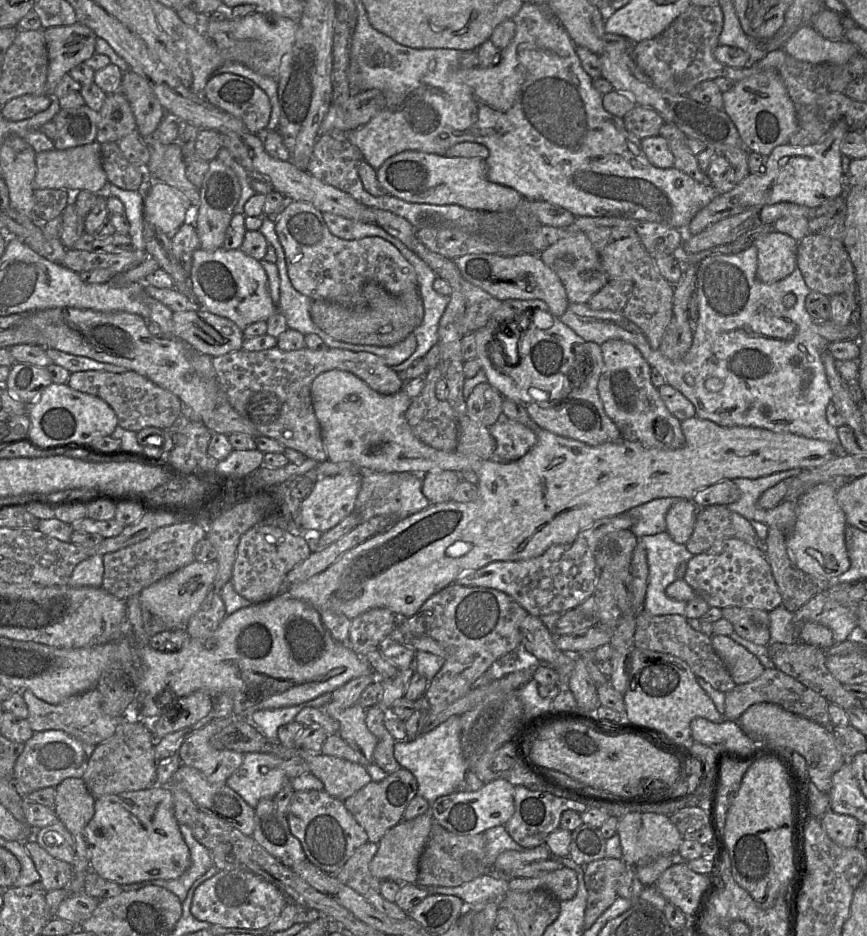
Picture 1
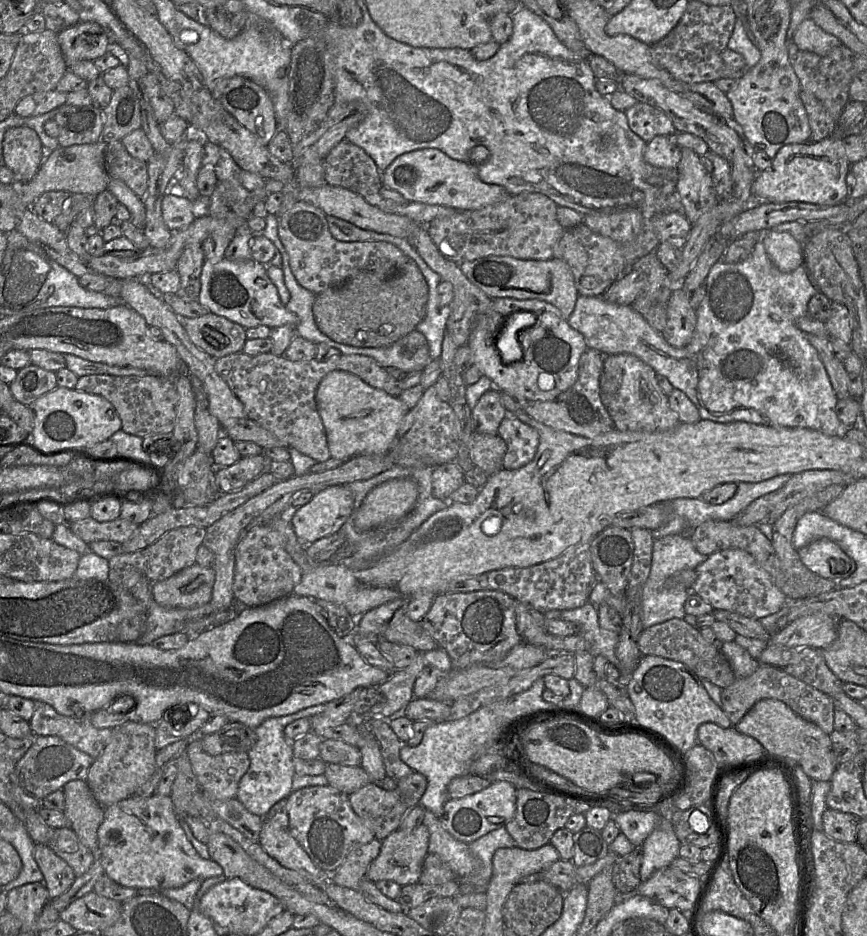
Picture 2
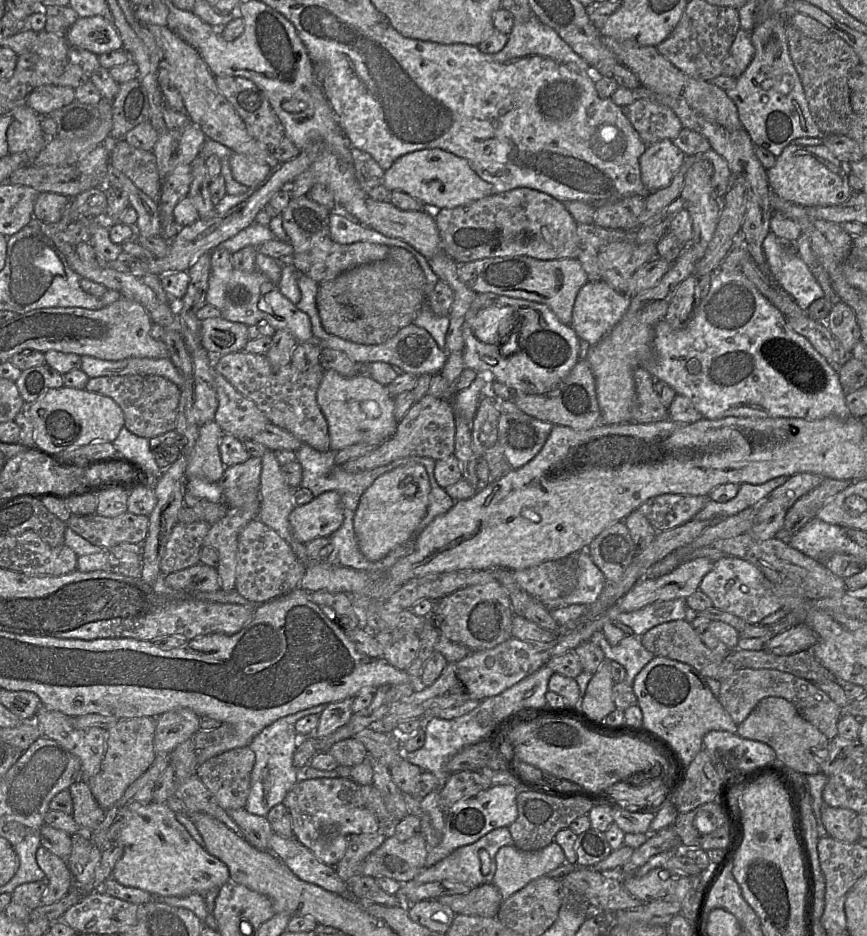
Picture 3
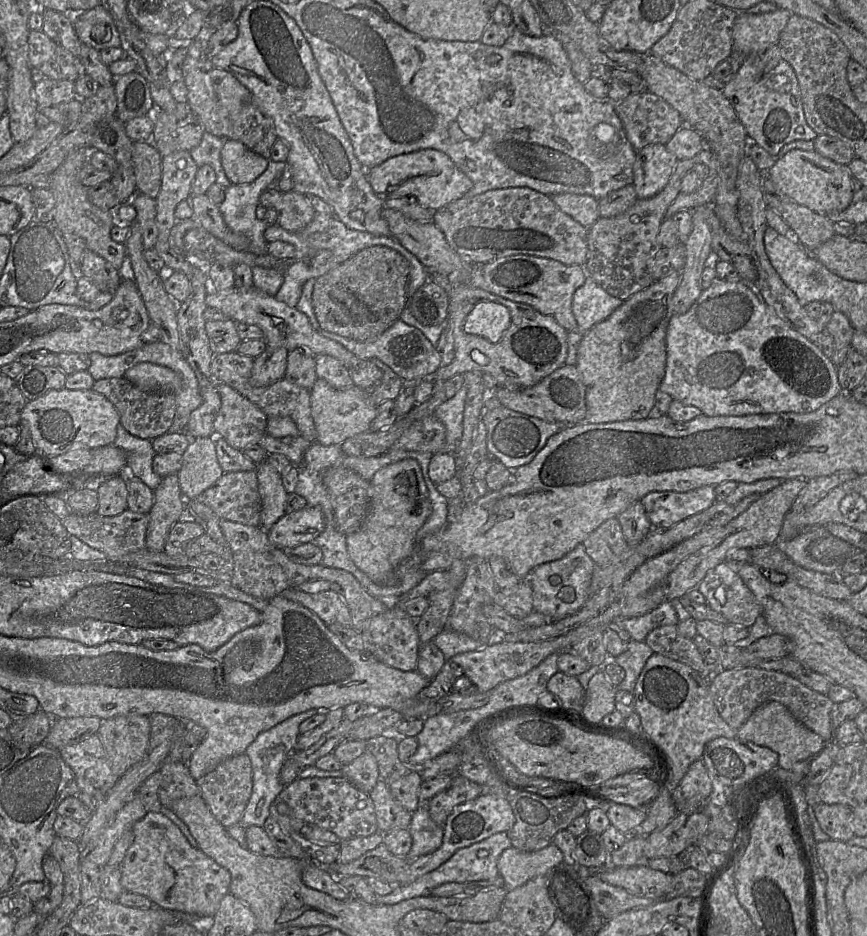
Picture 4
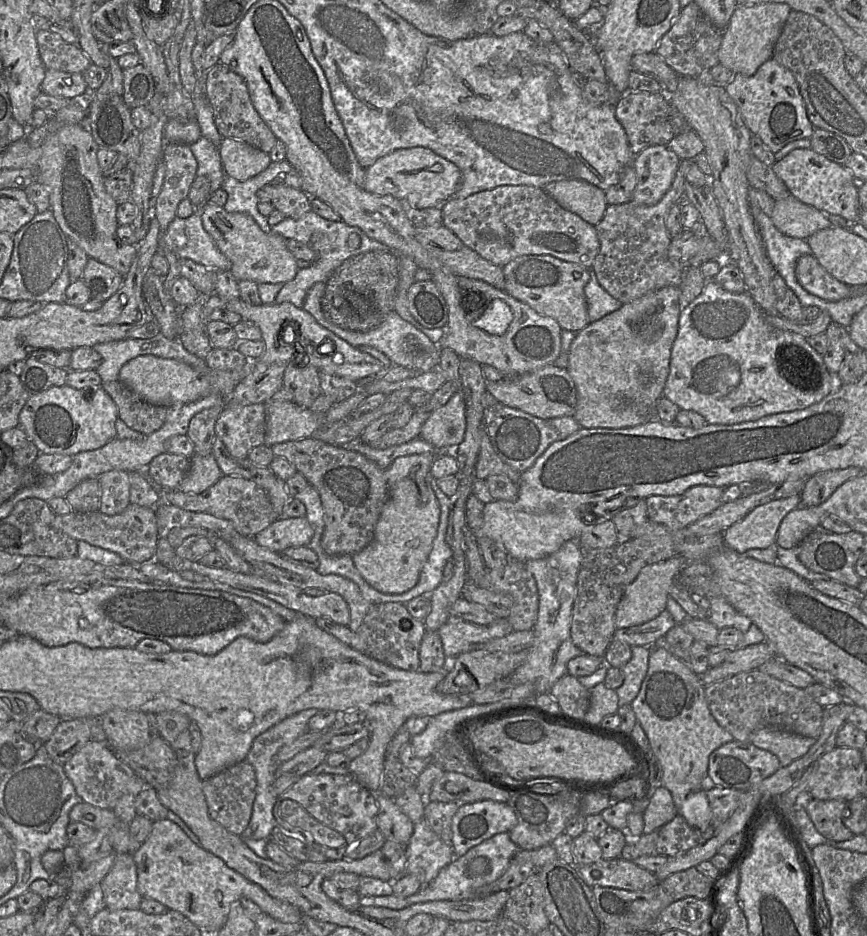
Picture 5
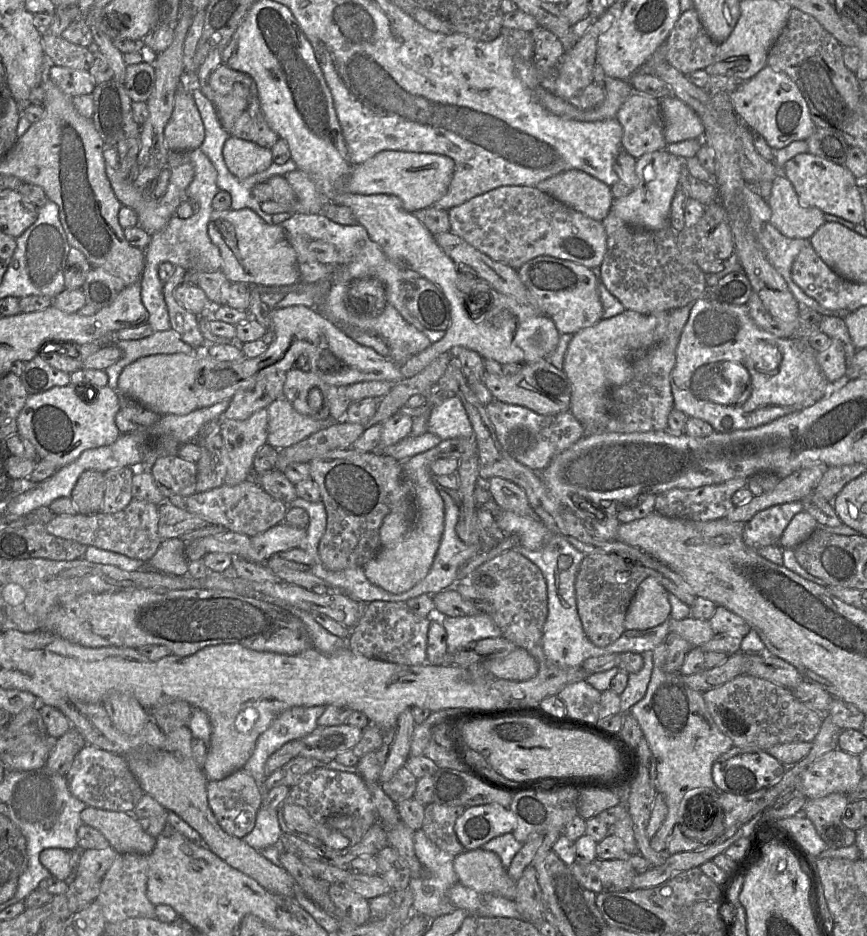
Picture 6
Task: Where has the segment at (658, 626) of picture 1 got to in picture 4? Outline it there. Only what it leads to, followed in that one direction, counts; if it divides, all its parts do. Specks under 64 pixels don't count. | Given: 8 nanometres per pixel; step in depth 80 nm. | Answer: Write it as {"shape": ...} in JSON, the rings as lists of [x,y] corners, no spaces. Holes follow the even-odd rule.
{"shape":[[[666,625],[652,630],[645,638],[645,643],[654,651],[672,660],[679,661],[690,666],[704,677],[712,677],[720,668],[719,664],[705,663],[699,653],[694,639],[684,638],[679,635],[677,625]]]}

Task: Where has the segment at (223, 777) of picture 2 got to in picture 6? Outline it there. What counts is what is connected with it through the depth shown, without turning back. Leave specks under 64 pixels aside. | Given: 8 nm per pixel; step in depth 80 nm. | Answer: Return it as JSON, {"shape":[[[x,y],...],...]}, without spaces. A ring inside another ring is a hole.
{"shape":[[[242,768],[224,779],[207,781],[206,789],[208,804],[226,833],[242,839],[253,830],[257,812],[262,805],[262,790],[251,774]]]}

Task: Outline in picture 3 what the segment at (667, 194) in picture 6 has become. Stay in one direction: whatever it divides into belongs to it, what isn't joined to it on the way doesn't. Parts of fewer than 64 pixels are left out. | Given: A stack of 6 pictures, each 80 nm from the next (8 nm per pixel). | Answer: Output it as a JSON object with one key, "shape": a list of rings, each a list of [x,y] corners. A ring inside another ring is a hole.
{"shape":[[[669,139],[648,145],[639,160],[641,181],[646,190],[651,193],[668,186],[685,157]]]}

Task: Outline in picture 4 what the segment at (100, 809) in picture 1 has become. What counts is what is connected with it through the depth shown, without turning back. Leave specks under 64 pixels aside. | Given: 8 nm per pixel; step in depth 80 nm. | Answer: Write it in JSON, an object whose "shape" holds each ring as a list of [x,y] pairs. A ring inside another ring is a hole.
{"shape":[[[147,812],[146,815],[135,822],[132,826],[132,831],[134,835],[134,840],[127,853],[119,865],[121,870],[121,884],[125,890],[144,895],[152,900],[154,905],[157,905],[161,908],[173,911],[180,911],[184,913],[188,913],[191,915],[198,916],[210,916],[213,917],[219,909],[220,902],[223,897],[230,892],[230,884],[231,884],[231,874],[230,872],[217,863],[214,859],[206,855],[200,848],[194,847],[187,837],[183,834],[181,829],[171,821],[165,814],[161,812]]]}

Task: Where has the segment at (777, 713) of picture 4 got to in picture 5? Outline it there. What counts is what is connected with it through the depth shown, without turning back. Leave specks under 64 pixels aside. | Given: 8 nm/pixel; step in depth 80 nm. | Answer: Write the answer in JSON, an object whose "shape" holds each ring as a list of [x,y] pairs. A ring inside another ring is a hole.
{"shape":[[[763,728],[750,736],[749,743],[776,755],[782,767],[804,756],[817,739],[790,732]]]}

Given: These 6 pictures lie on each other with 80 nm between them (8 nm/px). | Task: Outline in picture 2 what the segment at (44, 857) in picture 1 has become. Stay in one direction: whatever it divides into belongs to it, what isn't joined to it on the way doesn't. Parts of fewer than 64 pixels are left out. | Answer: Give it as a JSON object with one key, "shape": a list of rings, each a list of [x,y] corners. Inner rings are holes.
{"shape":[[[35,844],[34,859],[44,875],[50,900],[71,887],[76,878],[73,869],[46,844]]]}

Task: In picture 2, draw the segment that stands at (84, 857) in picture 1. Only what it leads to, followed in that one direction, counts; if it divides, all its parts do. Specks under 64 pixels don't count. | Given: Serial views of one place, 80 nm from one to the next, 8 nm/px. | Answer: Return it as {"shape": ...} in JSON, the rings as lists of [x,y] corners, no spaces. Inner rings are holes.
{"shape":[[[71,780],[62,789],[65,795],[63,812],[70,821],[70,828],[77,834],[82,844],[91,850],[94,858],[99,858],[97,831],[104,820],[105,807],[96,800],[86,780]]]}

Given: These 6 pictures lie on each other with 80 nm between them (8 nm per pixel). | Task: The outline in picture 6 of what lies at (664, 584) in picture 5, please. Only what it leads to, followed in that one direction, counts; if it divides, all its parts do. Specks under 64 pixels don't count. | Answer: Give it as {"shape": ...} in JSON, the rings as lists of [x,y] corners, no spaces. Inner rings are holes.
{"shape":[[[646,577],[638,586],[627,609],[626,630],[647,630],[670,618],[667,590],[655,578]]]}

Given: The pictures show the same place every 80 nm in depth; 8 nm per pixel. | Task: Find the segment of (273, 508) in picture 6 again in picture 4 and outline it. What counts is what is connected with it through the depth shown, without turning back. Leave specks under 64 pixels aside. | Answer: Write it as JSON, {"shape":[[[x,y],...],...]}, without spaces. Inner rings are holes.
{"shape":[[[257,470],[225,472],[201,495],[202,501],[222,520],[261,526]]]}

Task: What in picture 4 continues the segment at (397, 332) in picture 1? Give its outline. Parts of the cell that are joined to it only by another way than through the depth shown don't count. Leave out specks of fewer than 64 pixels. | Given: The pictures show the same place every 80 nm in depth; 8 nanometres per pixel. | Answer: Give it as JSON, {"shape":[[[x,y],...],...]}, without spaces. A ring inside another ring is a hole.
{"shape":[[[371,246],[316,278],[313,308],[321,327],[357,341],[373,341],[400,319],[413,294],[409,282],[410,263],[398,251]]]}

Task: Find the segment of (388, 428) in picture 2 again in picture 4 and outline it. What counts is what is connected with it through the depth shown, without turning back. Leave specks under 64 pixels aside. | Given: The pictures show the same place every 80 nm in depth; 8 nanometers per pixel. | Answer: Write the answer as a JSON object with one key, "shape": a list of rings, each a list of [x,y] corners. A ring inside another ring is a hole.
{"shape":[[[318,378],[311,391],[311,415],[317,431],[317,442],[325,446],[341,445],[348,438],[370,430],[378,413],[371,402],[371,392],[356,385],[336,389],[324,379]]]}

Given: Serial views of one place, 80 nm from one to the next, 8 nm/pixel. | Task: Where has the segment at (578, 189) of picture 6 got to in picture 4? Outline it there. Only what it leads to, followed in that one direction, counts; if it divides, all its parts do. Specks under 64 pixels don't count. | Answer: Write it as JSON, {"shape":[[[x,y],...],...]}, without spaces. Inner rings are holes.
{"shape":[[[563,193],[550,197],[564,213],[587,229],[600,218],[599,200],[590,195]]]}

